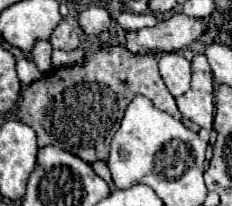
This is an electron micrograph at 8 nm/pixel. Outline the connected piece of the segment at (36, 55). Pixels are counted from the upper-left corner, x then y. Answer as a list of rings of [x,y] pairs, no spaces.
[[[38,41],[32,49],[32,59],[38,67],[38,71],[46,73],[52,69],[52,61],[50,61],[50,53],[52,53],[52,45],[48,41]]]

